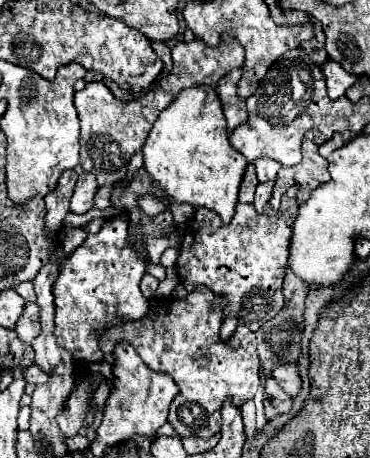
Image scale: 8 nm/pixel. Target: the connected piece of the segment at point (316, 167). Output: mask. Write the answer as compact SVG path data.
M307 132L307 136L303 138L303 160L301 164L295 166L297 170L297 184L299 184L299 192L297 192L297 202L299 206L307 202L309 194L323 182L329 180L329 170L327 170L327 160L317 152L317 144L313 142L313 134Z

